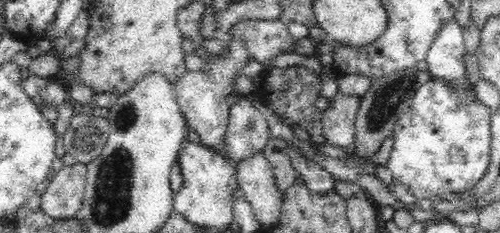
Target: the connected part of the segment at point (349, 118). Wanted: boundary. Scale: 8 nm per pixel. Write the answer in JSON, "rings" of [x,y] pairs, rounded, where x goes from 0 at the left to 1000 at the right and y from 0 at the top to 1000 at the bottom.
{"rings":[[[670,403],[660,455],[644,481],[648,601],[662,627],[700,639],[712,592],[710,511],[724,416]]]}

